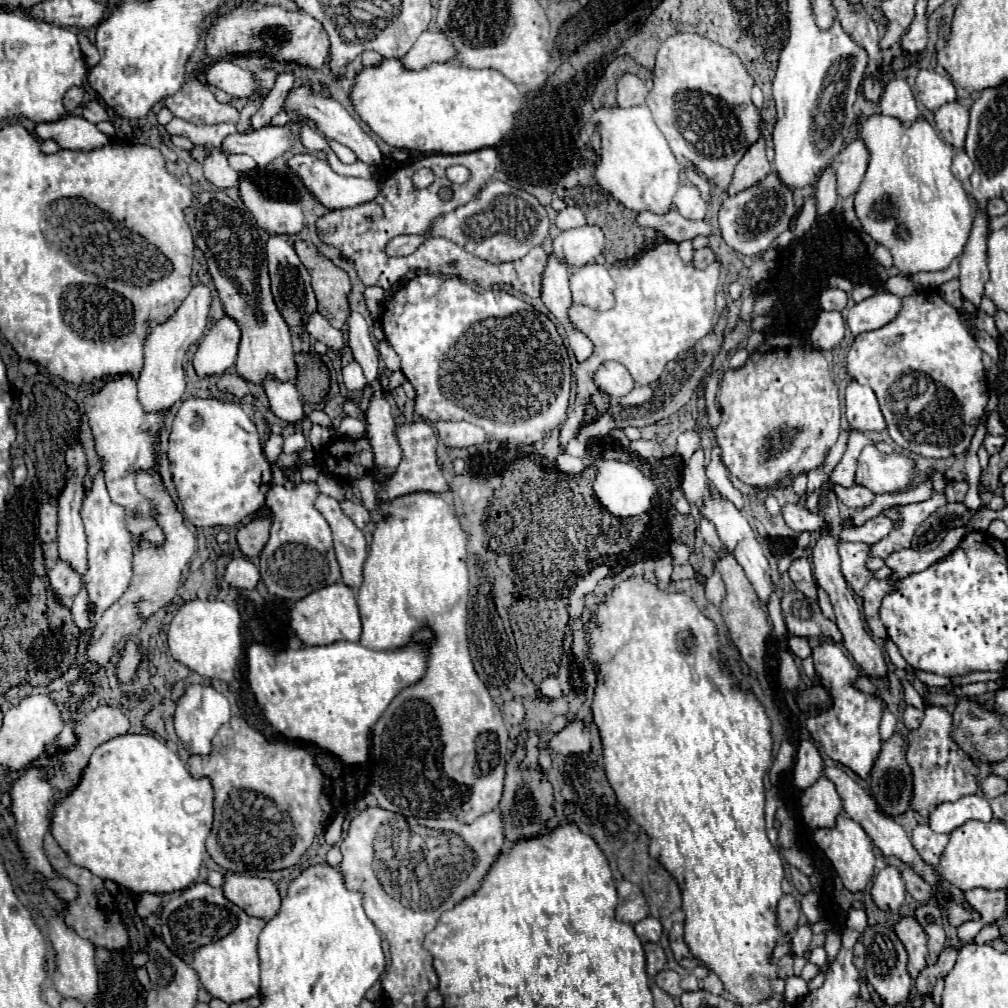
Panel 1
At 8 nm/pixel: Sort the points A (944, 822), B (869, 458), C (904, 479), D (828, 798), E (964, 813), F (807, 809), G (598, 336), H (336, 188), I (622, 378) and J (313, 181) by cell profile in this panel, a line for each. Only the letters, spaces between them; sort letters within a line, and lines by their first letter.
A E
B C
D F
G
H J
I

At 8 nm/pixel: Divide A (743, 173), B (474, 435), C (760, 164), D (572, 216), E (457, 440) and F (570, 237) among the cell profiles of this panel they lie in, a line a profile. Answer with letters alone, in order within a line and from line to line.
A C
B E
D
F

